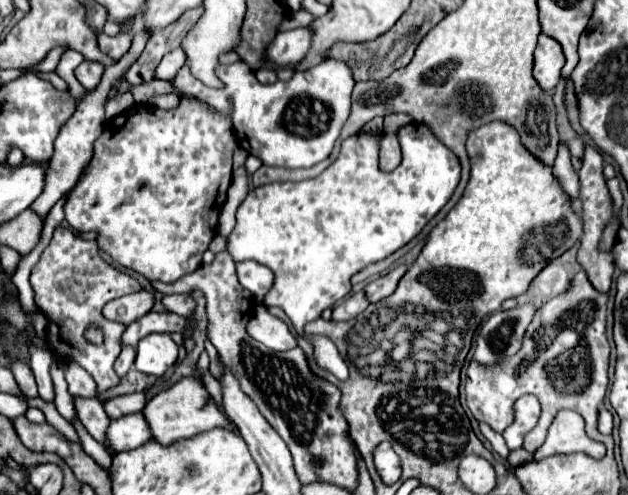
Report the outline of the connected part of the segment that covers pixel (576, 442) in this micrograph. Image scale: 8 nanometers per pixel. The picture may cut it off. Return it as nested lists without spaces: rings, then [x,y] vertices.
[[[560,411],[548,429],[548,437],[535,453],[534,461],[539,461],[556,453],[582,451],[594,459],[602,459],[606,453],[602,443],[592,441],[584,433],[584,419],[574,411]]]

